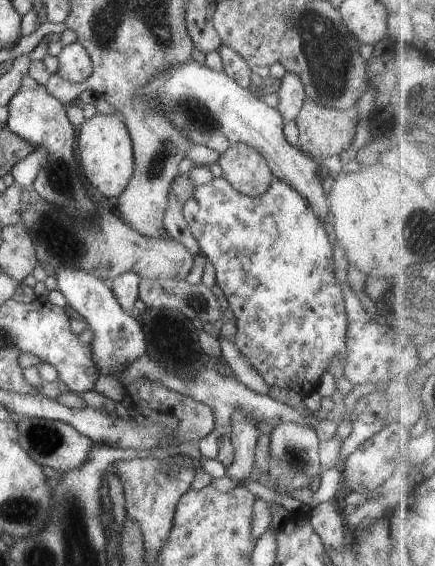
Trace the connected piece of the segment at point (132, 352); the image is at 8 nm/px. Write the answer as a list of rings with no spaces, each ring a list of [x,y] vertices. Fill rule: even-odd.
[[[59,268],[56,272],[57,289],[63,293],[69,304],[92,331],[93,339],[89,342],[92,349],[94,366],[103,375],[119,378],[129,364],[146,355],[146,337],[135,315],[129,315],[119,305],[111,291],[109,282],[89,275],[81,270]]]

